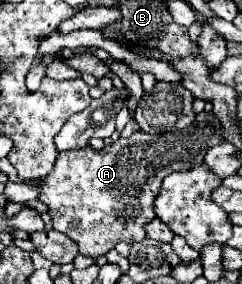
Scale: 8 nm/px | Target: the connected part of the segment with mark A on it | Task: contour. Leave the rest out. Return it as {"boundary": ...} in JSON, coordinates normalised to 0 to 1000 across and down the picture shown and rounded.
{"boundary":[[[826,394],[793,444],[744,465],[686,465],[686,472],[603,472],[554,465],[537,486],[488,486],[463,507],[438,507],[421,528],[388,528],[372,514],[322,528],[248,535],[215,606],[174,627],[165,641],[165,690],[215,761],[223,810],[264,817],[322,859],[322,887],[347,901],[421,901],[463,880],[496,845],[512,852],[579,852],[595,838],[595,796],[636,775],[636,697],[661,669],[669,627],[686,613],[769,599],[785,585],[818,585],[843,563],[860,521],[901,514],[926,500],[909,465],[909,430],[876,394]]]}

